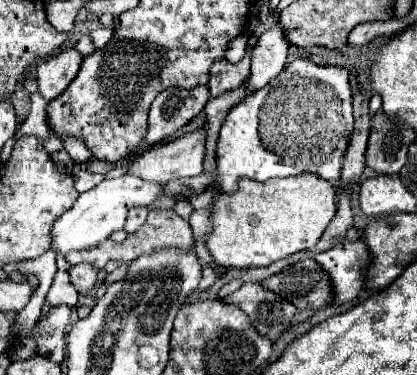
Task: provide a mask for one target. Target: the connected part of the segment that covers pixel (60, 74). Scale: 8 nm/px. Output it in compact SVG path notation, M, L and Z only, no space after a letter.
M76 47L62 49L58 55L48 57L36 67L36 79L38 79L38 91L46 101L56 99L76 77L82 63L82 55Z

